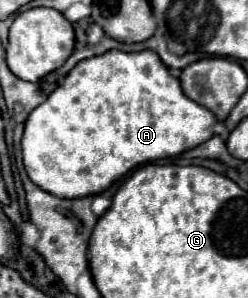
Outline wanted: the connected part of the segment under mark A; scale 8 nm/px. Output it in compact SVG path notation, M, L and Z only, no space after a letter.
M106 51L80 61L64 77L64 83L30 113L22 137L24 167L28 177L40 185L40 189L56 197L76 199L98 195L138 165L174 157L206 143L214 135L216 123L218 119L214 113L184 95L180 79L168 73L168 67L156 57L156 53Z

